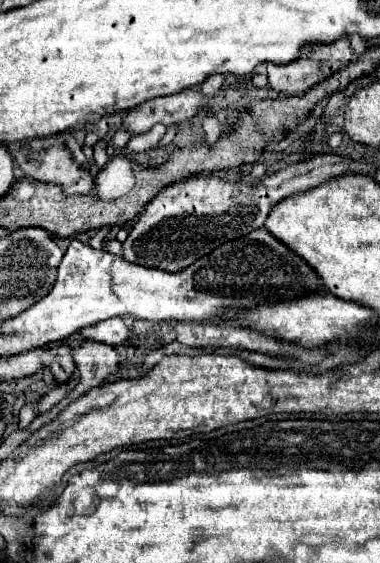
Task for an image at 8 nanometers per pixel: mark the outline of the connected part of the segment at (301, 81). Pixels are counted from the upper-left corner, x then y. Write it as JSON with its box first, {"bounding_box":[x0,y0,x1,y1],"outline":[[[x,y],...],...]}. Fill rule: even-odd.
{"bounding_box":[267,39,353,95],"outline":[[[349,39],[335,41],[341,47],[309,49],[305,57],[297,57],[289,65],[267,65],[269,87],[281,95],[301,95],[313,85],[325,81],[353,59]]]}

